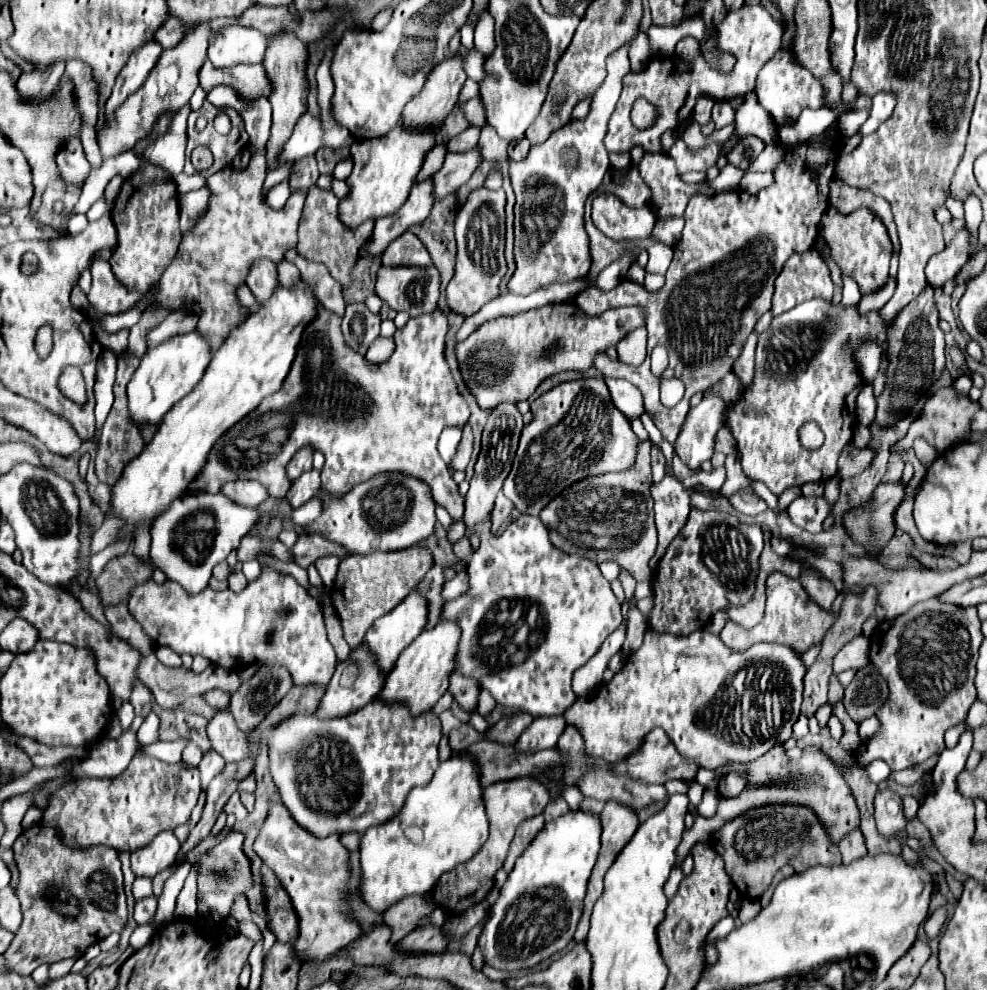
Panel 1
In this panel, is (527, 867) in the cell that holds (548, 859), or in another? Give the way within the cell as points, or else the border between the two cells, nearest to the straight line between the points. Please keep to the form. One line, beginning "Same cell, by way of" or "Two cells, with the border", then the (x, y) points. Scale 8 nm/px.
Same cell, by way of (541, 873)

